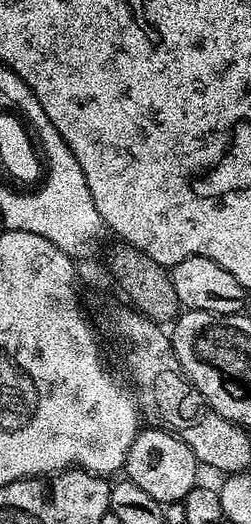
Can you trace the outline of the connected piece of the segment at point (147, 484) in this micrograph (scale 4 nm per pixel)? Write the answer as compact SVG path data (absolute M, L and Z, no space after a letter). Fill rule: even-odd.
M165 428L157 429L161 430L142 429L138 432L127 452L123 474L128 481L139 484L139 488L143 488L143 492L155 496L155 500L159 500L163 504L181 502L187 496L187 492L191 492L191 488L198 485L199 463L191 452L191 448L187 448L184 437Z

